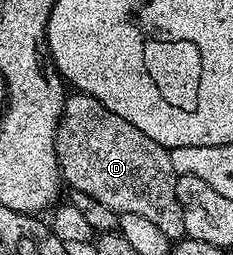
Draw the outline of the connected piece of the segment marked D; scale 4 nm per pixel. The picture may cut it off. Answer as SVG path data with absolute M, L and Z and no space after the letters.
M74 91L67 96L54 146L62 180L71 190L84 191L119 215L144 215L172 239L186 237L184 211L176 195L179 176L173 171L170 150L108 111L91 93Z

